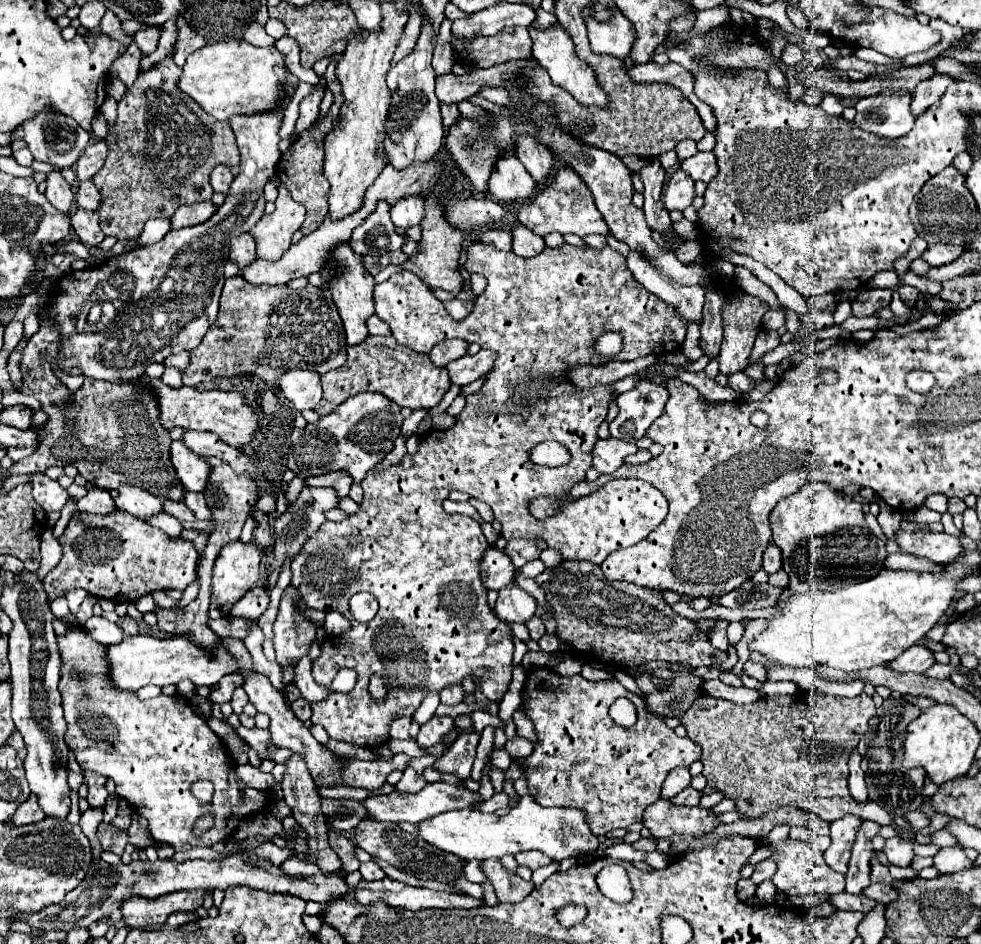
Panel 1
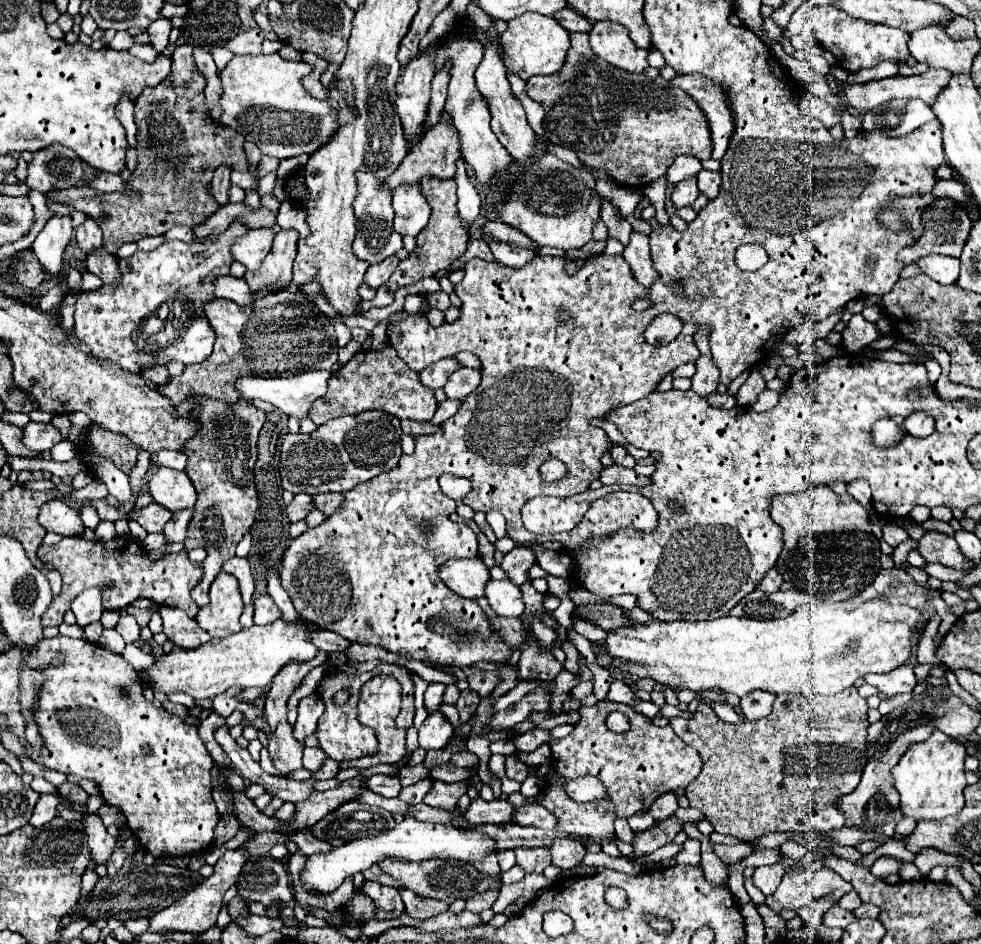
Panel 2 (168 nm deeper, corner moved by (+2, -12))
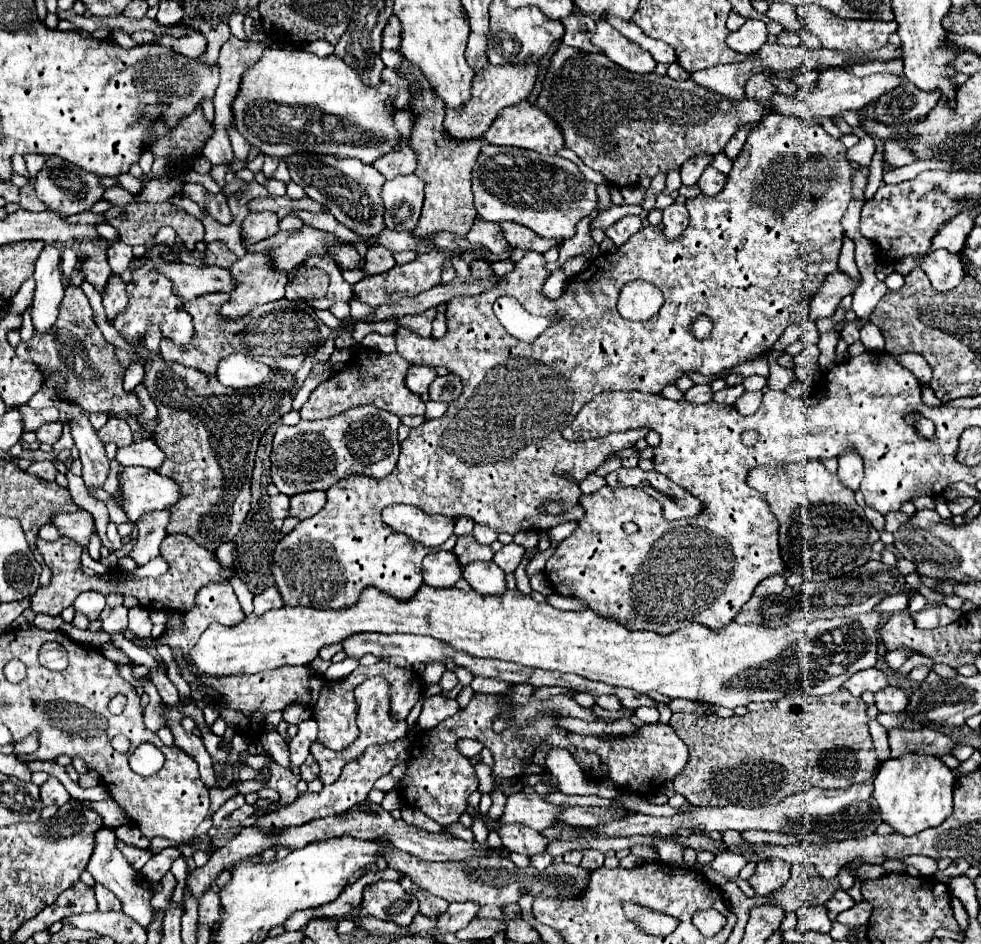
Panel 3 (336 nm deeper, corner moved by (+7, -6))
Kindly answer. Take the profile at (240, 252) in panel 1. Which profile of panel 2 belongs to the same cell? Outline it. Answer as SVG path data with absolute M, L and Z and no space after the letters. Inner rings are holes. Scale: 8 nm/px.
M259 228L259 230L251 230L247 236L237 238L235 244L231 246L233 260L245 264L247 270L259 270L263 258L269 254L273 236L275 234L269 228Z

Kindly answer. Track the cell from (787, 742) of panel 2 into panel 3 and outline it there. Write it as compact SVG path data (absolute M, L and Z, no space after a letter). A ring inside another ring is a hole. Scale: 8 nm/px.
M838 690L836 694L828 694L828 696L806 696L806 698L782 698L776 702L776 706L768 712L748 712L746 716L732 716L732 718L720 718L720 716L706 716L706 718L698 718L694 714L682 714L682 712L674 712L670 718L670 726L674 728L674 732L680 736L680 740L688 746L688 754L690 760L686 762L686 770L682 770L676 778L674 778L674 790L678 794L682 794L692 806L726 806L726 804L742 804L746 808L752 806L770 806L770 804L778 804L780 800L784 800L790 794L802 792L806 788L846 788L850 784L864 784L868 780L872 780L872 772L878 768L876 762L876 752L874 752L874 744L868 732L868 714L866 714L866 704L862 702L862 698L854 698L850 696L846 690Z

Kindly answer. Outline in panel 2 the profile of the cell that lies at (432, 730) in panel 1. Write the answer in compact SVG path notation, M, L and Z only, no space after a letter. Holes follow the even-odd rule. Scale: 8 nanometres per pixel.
M433 712L419 728L419 746L423 750L441 750L453 736L453 726L441 712Z

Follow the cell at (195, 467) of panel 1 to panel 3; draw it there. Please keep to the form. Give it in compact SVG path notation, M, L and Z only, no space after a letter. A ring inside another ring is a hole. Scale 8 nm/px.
M124 468L116 496L122 498L124 514L136 522L144 512L166 510L180 498L178 484L170 478L158 476L150 468Z

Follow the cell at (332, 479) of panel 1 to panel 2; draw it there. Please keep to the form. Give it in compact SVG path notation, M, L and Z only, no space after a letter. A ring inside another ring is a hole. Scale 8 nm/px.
M297 494L293 498L293 502L287 506L287 514L289 514L291 522L307 518L307 514L311 510L315 510L315 504L313 504L313 496L309 496L309 494Z

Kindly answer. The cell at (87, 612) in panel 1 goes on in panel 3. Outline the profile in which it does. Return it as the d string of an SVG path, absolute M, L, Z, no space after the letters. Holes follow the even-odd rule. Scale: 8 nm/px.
M82 592L74 600L74 608L82 614L86 614L90 620L96 620L102 608L106 606L106 598L100 592Z

